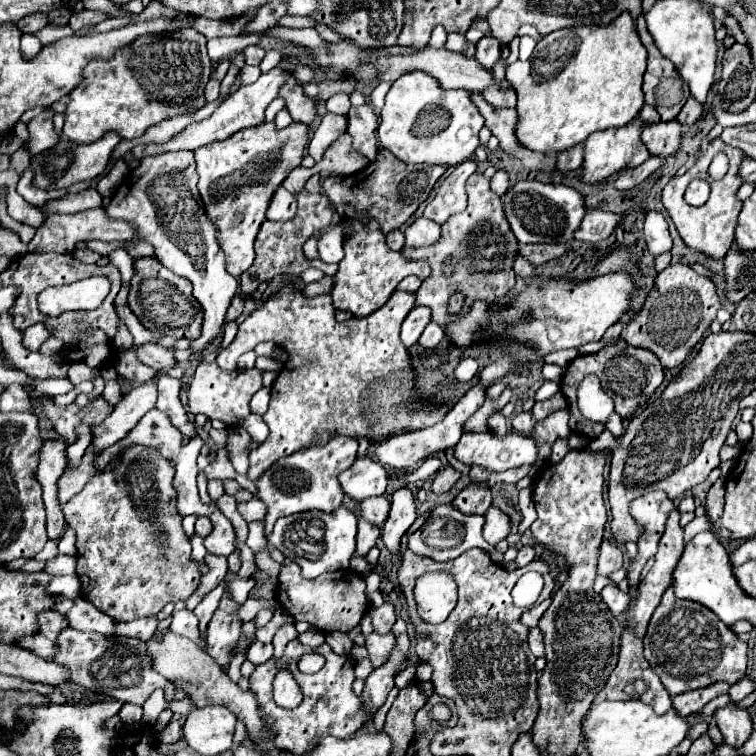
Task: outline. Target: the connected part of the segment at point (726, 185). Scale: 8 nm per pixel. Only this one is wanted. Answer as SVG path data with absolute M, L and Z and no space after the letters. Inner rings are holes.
M716 138L710 144L706 144L706 148L698 150L696 164L684 176L674 176L666 184L666 188L662 192L662 202L664 202L664 206L666 206L666 210L668 210L670 218L672 218L672 222L676 224L682 240L686 244L694 244L690 248L694 248L698 252L704 252L704 254L710 254L714 258L722 258L722 256L726 256L726 252L734 244L734 228L736 228L738 212L742 208L742 200L738 200L736 194L738 194L738 188L744 182L738 172L740 172L740 164L742 164L744 158L746 158L746 154L740 148L726 146L720 138ZM718 152L724 152L728 156L730 170L728 170L728 174L722 180L712 180L708 176L708 166L710 166L710 158L714 158ZM696 178L702 178L702 180L706 180L710 184L710 198L708 198L708 202L704 206L698 206L698 208L686 204L686 200L684 200L684 192L686 192L688 184L692 180L696 180Z

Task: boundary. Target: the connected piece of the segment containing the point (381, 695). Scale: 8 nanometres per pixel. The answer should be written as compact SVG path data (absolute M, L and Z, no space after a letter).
M404 632L396 638L394 650L390 652L386 664L382 664L380 668L374 668L374 672L366 678L362 700L372 714L386 702L388 692L394 688L394 676L398 674L398 668L402 666L402 662L408 658L408 648L410 648L410 636Z

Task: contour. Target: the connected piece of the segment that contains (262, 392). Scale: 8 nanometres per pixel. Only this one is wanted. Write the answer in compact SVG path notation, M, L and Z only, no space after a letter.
M262 387L250 401L250 409L252 412L258 412L258 415L263 415L269 406L270 388Z

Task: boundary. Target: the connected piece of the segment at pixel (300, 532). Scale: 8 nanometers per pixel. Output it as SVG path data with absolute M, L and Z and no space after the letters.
M346 506L338 508L338 512L306 512L294 514L278 520L274 530L266 536L266 542L278 548L290 562L296 562L302 568L302 576L316 578L324 572L346 570L350 566L350 558L354 554L356 544L356 524L358 518Z

